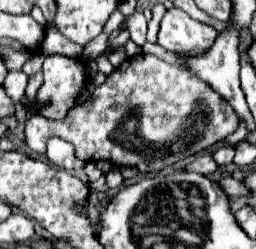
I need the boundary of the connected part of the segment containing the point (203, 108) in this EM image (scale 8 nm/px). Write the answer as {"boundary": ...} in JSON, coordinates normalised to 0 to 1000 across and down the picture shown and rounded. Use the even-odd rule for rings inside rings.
{"boundary":[[[535,217],[496,233],[418,321],[379,345],[324,418],[293,418],[254,482],[184,482],[121,466],[98,498],[98,578],[152,627],[176,627],[191,554],[238,554],[293,594],[293,627],[324,651],[426,643],[449,667],[535,667],[559,699],[637,683],[715,635],[762,627],[840,570],[887,554],[934,514],[934,474],[902,426],[863,402],[801,329],[770,321],[699,257],[652,257],[590,217]]]}

